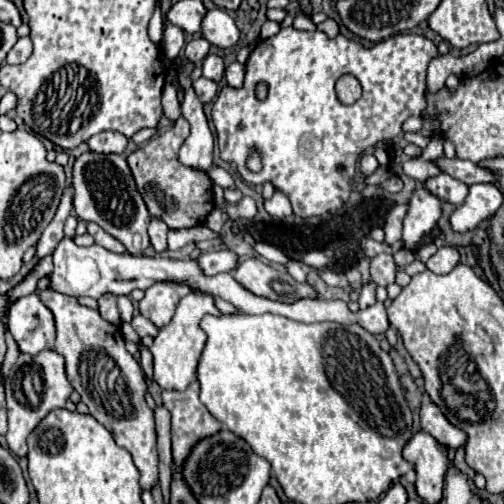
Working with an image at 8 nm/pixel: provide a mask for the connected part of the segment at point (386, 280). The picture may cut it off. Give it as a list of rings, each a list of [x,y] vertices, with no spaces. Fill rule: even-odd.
[[[378,254],[370,262],[370,276],[378,286],[388,286],[396,278],[394,258],[390,254]]]

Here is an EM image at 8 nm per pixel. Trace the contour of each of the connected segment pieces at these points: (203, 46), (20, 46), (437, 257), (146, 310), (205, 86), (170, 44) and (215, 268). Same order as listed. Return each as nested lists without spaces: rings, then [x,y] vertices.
[[[196,36],[196,38],[192,38],[192,40],[185,45],[185,57],[188,58],[190,62],[196,64],[196,62],[200,62],[200,60],[206,58],[206,54],[208,54],[210,47],[211,44],[206,38]]]
[[[18,38],[18,42],[12,46],[12,50],[6,56],[8,64],[22,64],[30,58],[32,54],[32,42],[30,38]]]
[[[444,246],[440,248],[428,262],[428,270],[432,270],[434,274],[448,274],[454,270],[454,266],[460,262],[460,252],[454,246]]]
[[[156,282],[146,290],[146,296],[140,300],[140,314],[162,328],[170,322],[180,298],[190,294],[192,290],[192,286],[182,282]]]
[[[198,78],[196,82],[192,82],[192,86],[194,86],[198,98],[200,98],[204,104],[210,102],[210,100],[218,94],[218,84],[216,84],[214,80],[208,80],[208,78]]]
[[[164,20],[164,36],[162,36],[162,48],[164,48],[164,54],[174,60],[176,56],[180,56],[180,50],[184,46],[184,32],[170,24],[168,20]]]
[[[216,250],[216,252],[206,252],[196,258],[202,274],[206,276],[216,276],[220,272],[230,272],[236,266],[238,256],[228,250]]]

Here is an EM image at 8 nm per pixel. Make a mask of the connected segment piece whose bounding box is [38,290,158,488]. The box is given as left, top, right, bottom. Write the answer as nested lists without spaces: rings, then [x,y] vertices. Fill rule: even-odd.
[[[38,292],[40,300],[56,318],[56,352],[66,360],[66,376],[90,414],[112,432],[118,446],[132,454],[134,466],[140,470],[140,486],[152,488],[158,478],[158,452],[154,412],[146,404],[148,384],[138,360],[124,348],[124,336],[118,326],[106,322],[96,310],[78,302],[78,298],[60,292]]]

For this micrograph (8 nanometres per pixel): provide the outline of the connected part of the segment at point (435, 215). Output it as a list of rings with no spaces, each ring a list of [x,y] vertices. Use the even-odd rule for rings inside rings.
[[[416,186],[410,198],[410,210],[404,218],[402,240],[404,248],[414,250],[424,234],[428,234],[442,214],[442,200],[434,196],[428,188]]]

